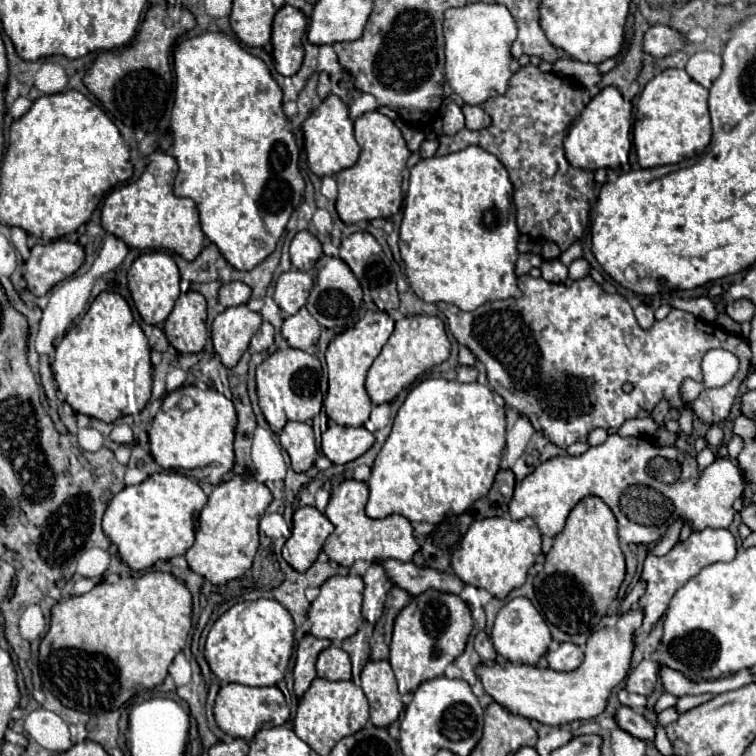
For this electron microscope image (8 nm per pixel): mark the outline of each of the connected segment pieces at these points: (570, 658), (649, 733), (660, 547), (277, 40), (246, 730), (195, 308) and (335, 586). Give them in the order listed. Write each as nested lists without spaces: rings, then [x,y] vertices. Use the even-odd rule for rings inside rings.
[[[560,643],[558,649],[548,651],[546,655],[548,667],[554,671],[572,671],[582,663],[582,659],[584,659],[584,653],[574,643]]]
[[[622,705],[622,707],[616,709],[614,719],[616,719],[616,723],[618,723],[620,729],[632,733],[634,737],[640,737],[642,741],[652,741],[652,739],[654,739],[654,729],[652,729],[652,725],[644,719],[644,715],[636,713],[634,709]]]
[[[676,519],[664,533],[664,537],[660,539],[660,543],[652,549],[654,555],[666,555],[676,543],[678,543],[678,535],[680,535],[680,529],[682,529],[682,519]]]
[[[284,5],[272,25],[272,55],[276,71],[284,77],[294,75],[304,57],[302,35],[306,33],[306,17],[292,5]]]
[[[226,683],[220,687],[214,703],[214,719],[218,727],[232,735],[250,741],[264,725],[284,725],[290,717],[286,699],[278,687],[248,687],[240,683]]]
[[[188,291],[182,293],[164,323],[168,343],[178,353],[200,353],[206,345],[206,299]]]
[[[334,575],[334,577],[330,577],[320,587],[320,595],[310,605],[310,611],[308,611],[308,619],[312,623],[310,633],[318,639],[328,639],[336,645],[340,645],[344,639],[352,637],[358,631],[358,625],[362,619],[362,615],[360,615],[362,591],[364,591],[364,583],[362,583],[362,577],[358,577],[358,575]]]

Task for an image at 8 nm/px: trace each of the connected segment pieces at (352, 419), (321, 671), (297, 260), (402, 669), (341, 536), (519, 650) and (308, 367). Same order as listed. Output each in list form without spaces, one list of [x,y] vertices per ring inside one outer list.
[[[380,310],[368,311],[352,329],[336,335],[330,341],[330,345],[326,349],[330,387],[328,387],[328,395],[324,401],[324,409],[326,409],[326,415],[332,421],[336,421],[338,425],[362,427],[366,423],[366,419],[370,417],[372,403],[364,389],[364,379],[366,379],[366,373],[368,373],[372,361],[380,355],[380,351],[386,345],[392,331],[394,331],[394,321],[390,319],[388,313]]]
[[[330,645],[318,655],[316,671],[318,671],[318,677],[328,681],[350,679],[350,657],[344,649]]]
[[[308,231],[296,233],[296,237],[290,243],[290,259],[296,269],[312,271],[320,255],[322,255],[320,241],[312,233]]]
[[[426,591],[414,597],[412,603],[404,607],[404,611],[400,611],[400,615],[396,617],[394,637],[390,643],[388,661],[394,669],[400,695],[414,693],[424,681],[444,675],[446,665],[452,663],[460,655],[460,651],[464,651],[472,625],[474,621],[470,609],[458,595]]]
[[[346,479],[342,481],[330,497],[326,507],[326,517],[334,525],[334,533],[324,543],[324,553],[330,561],[336,561],[342,567],[350,567],[354,561],[374,561],[374,559],[400,559],[412,561],[414,553],[420,549],[414,535],[412,525],[402,515],[390,515],[384,519],[368,519],[364,513],[364,505],[368,501],[368,485]]]
[[[516,597],[500,609],[490,637],[492,637],[496,653],[500,653],[510,663],[522,663],[522,665],[536,665],[538,659],[546,653],[548,643],[552,641],[548,625],[544,623],[542,615],[526,597]]]
[[[278,349],[256,369],[258,405],[274,433],[280,433],[288,421],[310,421],[320,413],[324,396],[320,391],[322,367],[318,357],[300,349]]]

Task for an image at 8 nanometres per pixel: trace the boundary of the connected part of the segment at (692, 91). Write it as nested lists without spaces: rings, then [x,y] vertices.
[[[664,69],[650,79],[640,93],[632,141],[638,153],[640,167],[658,167],[680,163],[700,155],[712,137],[708,113],[708,89],[692,81],[684,69]]]

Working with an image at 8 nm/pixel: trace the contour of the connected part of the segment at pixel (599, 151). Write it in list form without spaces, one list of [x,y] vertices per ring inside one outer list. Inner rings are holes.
[[[616,87],[602,89],[592,101],[584,107],[580,117],[572,123],[566,139],[564,151],[572,167],[596,171],[600,167],[620,169],[628,163],[630,153],[630,127],[632,127],[632,105],[624,101]]]

